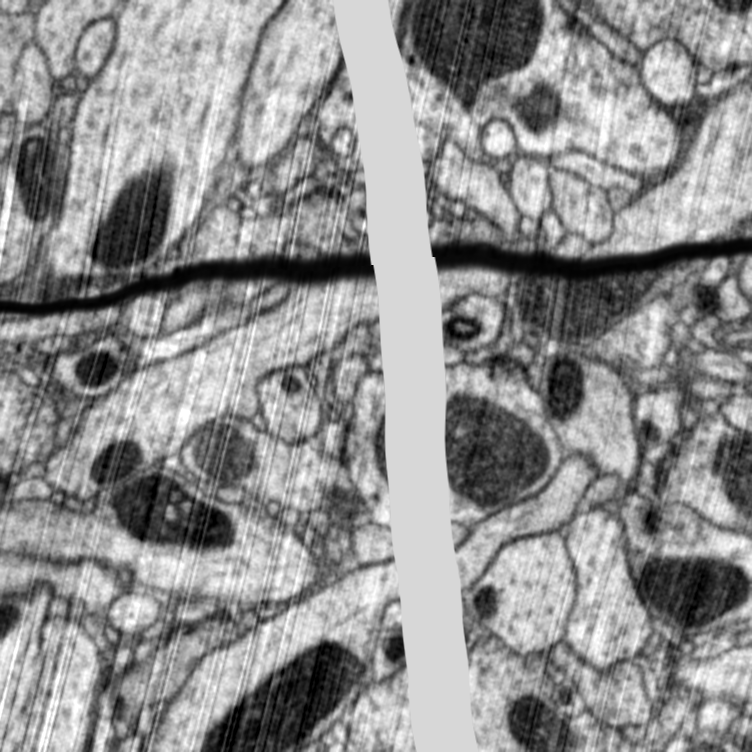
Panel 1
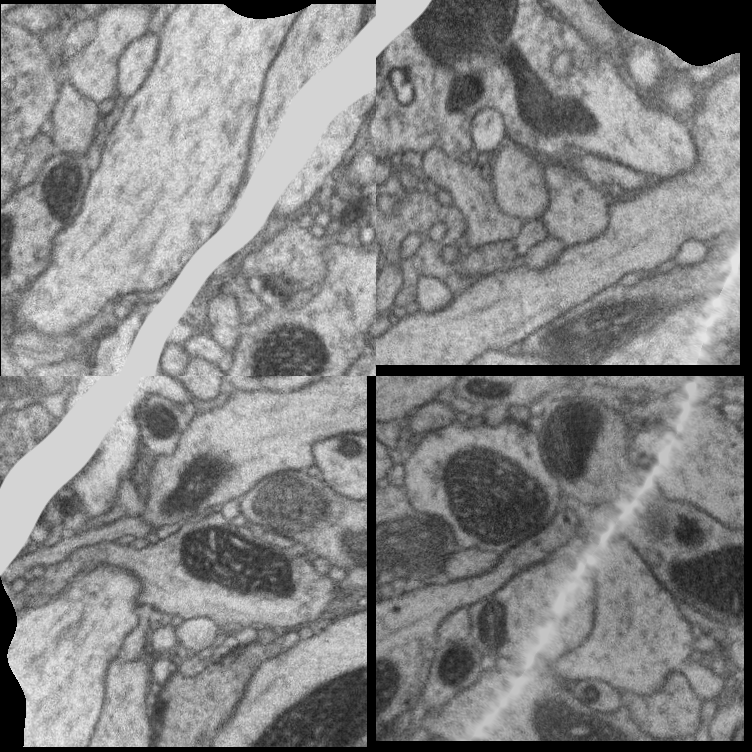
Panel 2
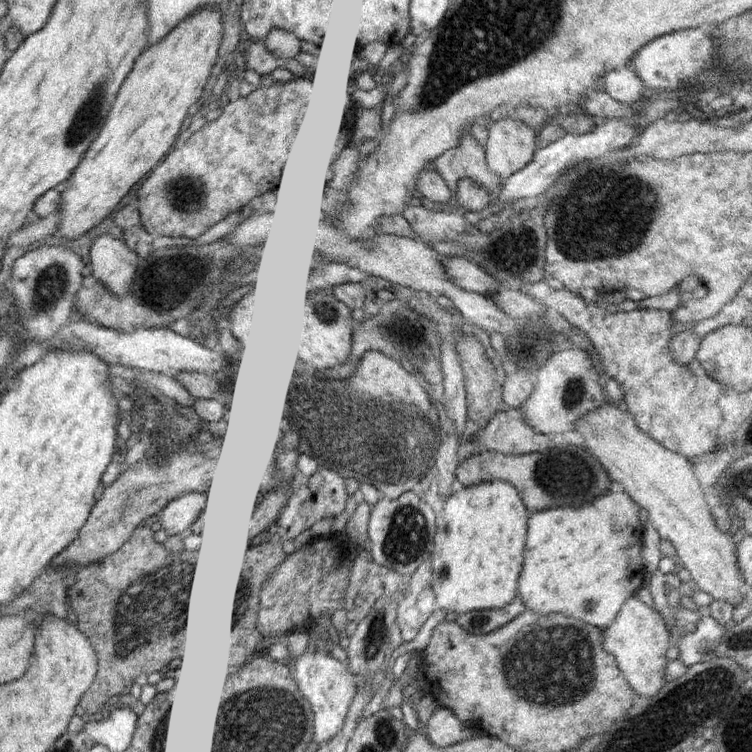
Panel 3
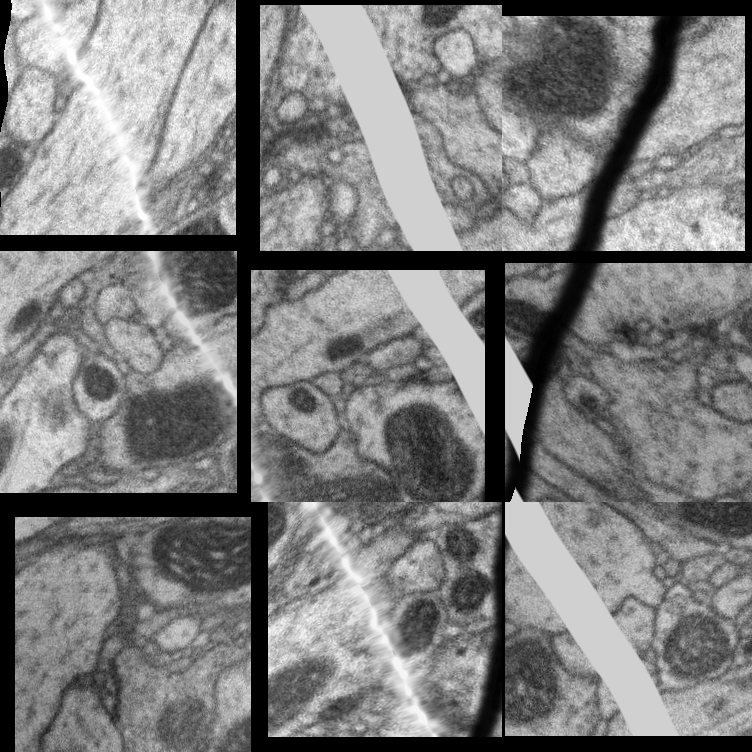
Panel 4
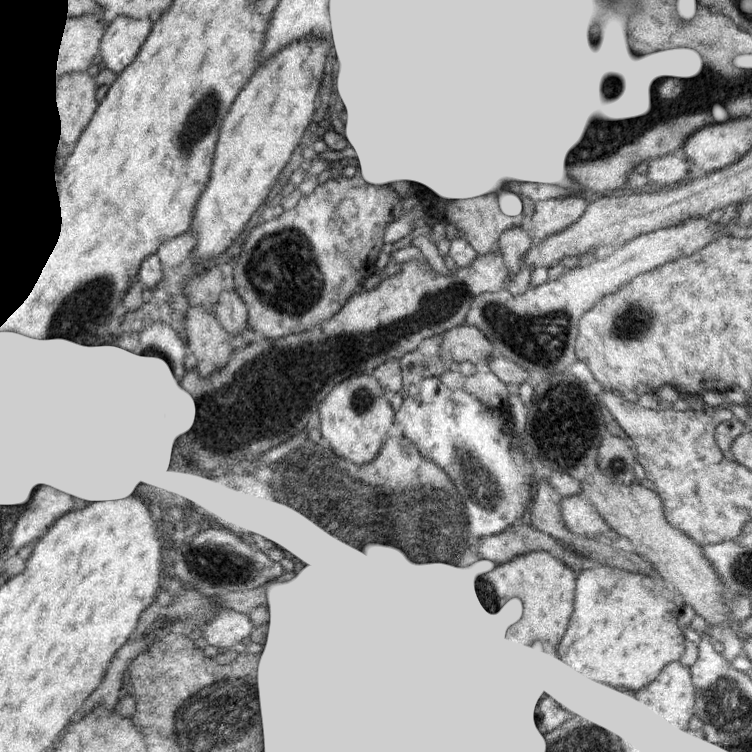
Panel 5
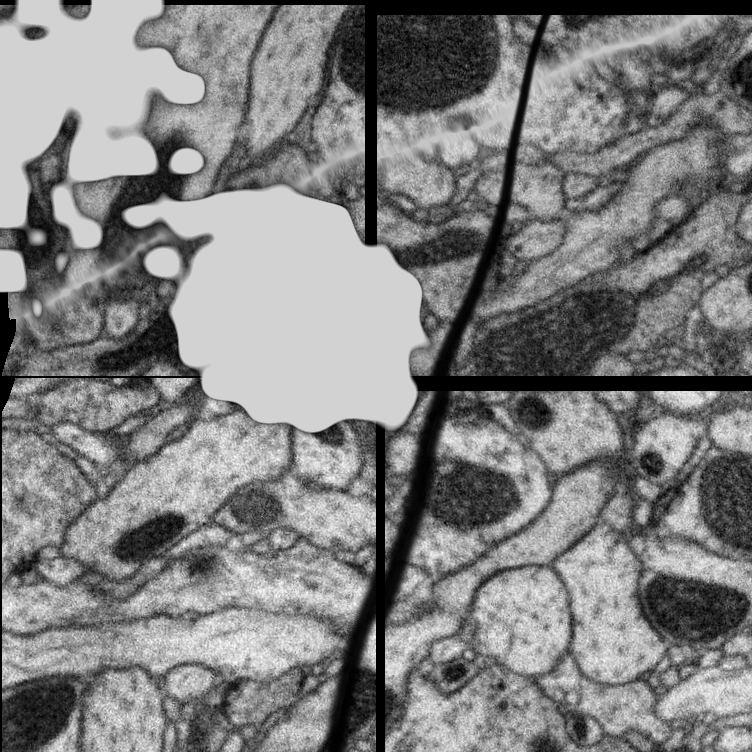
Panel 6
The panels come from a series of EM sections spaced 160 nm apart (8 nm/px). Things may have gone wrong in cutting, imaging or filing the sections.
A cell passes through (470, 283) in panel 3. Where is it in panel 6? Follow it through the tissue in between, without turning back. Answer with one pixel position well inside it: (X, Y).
(407, 453)

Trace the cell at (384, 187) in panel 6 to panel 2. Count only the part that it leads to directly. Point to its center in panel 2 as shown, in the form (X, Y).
(477, 200)

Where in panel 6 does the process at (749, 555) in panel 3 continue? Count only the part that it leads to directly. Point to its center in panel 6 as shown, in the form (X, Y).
(733, 743)

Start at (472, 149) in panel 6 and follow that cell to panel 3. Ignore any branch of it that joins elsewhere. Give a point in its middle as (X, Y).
(430, 4)

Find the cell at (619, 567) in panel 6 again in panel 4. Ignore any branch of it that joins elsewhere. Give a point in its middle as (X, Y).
(593, 557)

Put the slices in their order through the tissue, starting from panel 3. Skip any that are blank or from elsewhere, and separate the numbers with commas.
3, 5, 4, 2, 1, 6

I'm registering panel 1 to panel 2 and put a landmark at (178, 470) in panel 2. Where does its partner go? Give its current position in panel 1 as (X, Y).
(119, 416)

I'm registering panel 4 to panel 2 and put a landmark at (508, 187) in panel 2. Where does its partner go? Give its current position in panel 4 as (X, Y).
(496, 112)

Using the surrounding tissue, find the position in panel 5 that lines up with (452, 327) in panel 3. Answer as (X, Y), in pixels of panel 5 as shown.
(484, 401)

